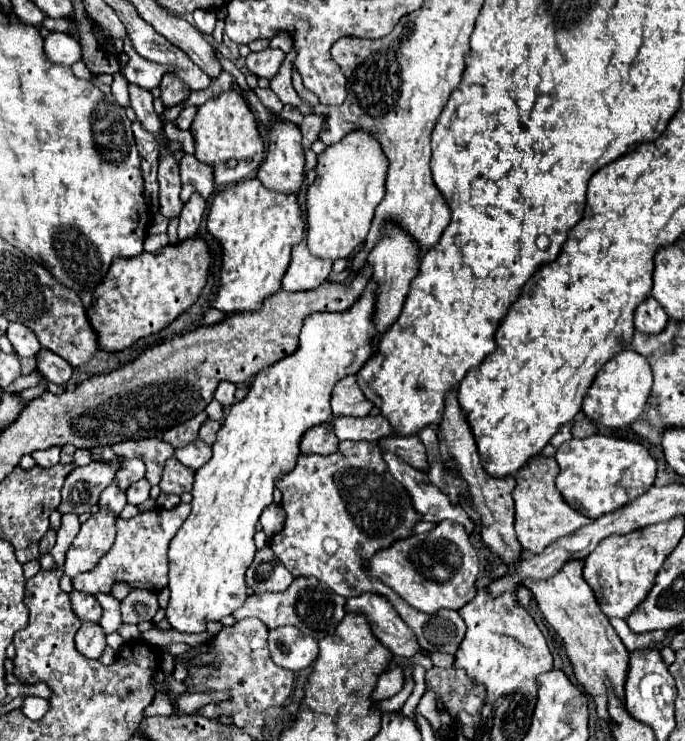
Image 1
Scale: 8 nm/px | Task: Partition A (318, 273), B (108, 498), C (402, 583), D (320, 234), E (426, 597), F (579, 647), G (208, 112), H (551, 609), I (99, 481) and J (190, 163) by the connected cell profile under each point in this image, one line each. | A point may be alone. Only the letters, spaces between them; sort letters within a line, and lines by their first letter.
A
B
C E
D
F H
G
I
J

